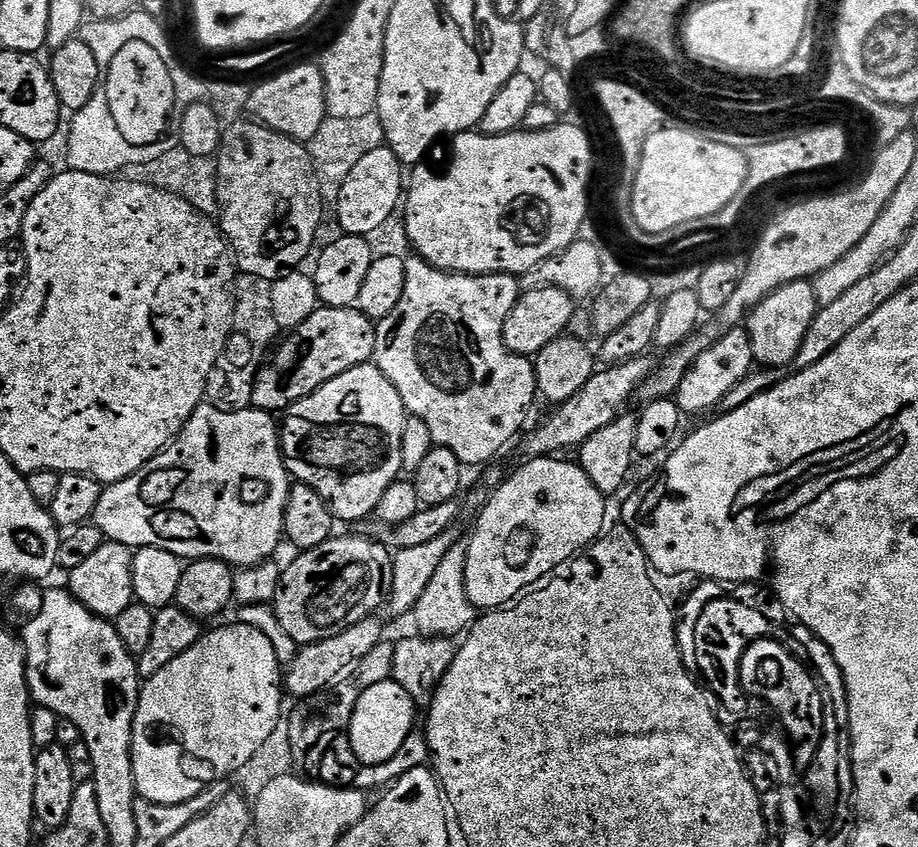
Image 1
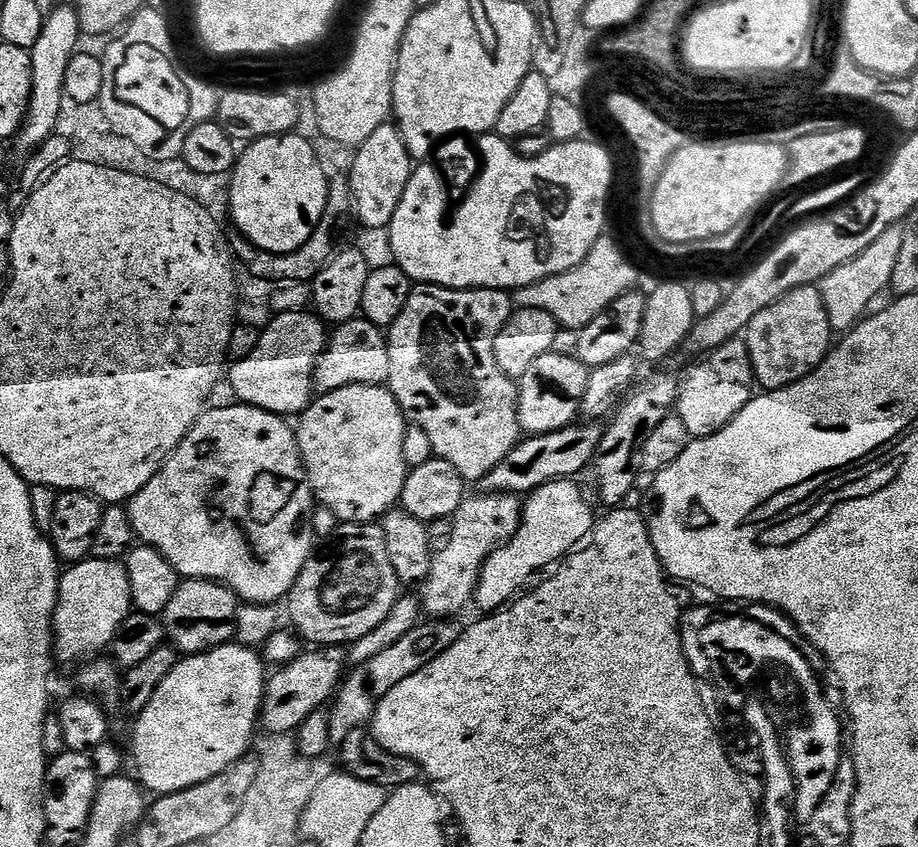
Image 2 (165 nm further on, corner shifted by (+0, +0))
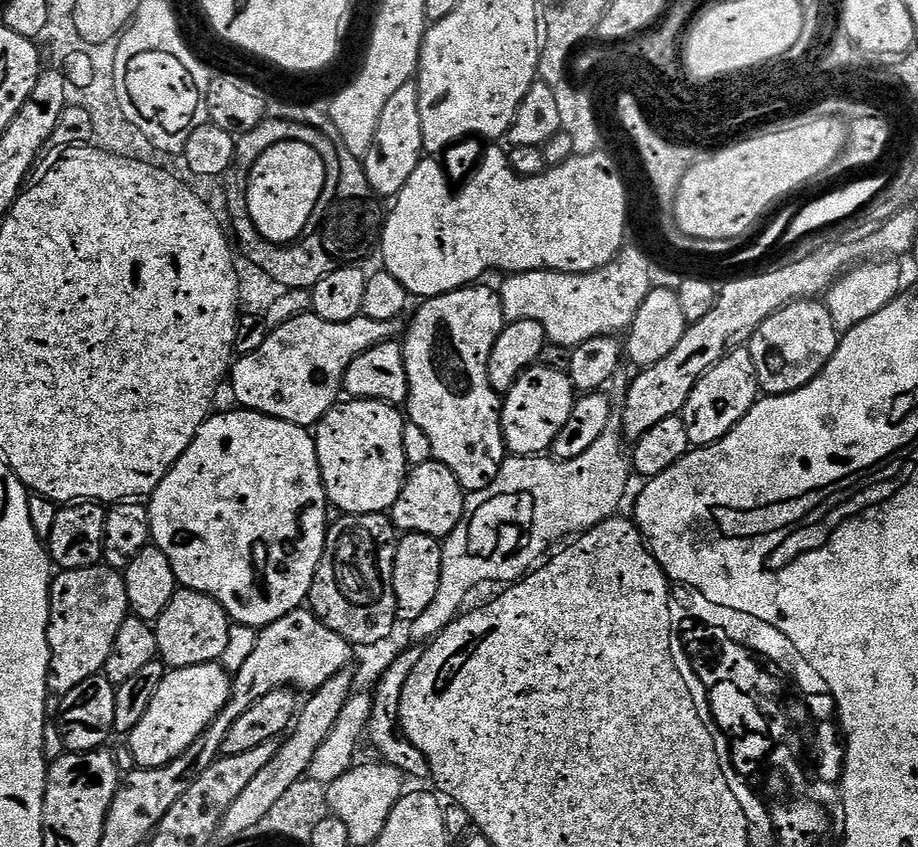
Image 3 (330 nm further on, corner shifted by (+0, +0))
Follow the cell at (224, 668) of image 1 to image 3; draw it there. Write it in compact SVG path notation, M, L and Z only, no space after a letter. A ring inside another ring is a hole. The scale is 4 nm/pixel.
M219 662L165 671L162 686L158 686L158 694L150 702L150 710L146 710L142 722L130 734L130 747L137 765L162 768L181 756L212 725L214 718L218 718L231 693L232 676Z

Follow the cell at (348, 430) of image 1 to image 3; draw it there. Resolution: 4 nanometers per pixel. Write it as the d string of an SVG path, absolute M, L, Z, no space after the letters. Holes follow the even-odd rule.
M348 398L337 403L316 424L314 435L318 466L322 470L322 482L331 507L350 516L374 514L375 512L387 513L392 509L410 471L408 459L402 450L405 423L405 417L399 407L383 404L380 400Z

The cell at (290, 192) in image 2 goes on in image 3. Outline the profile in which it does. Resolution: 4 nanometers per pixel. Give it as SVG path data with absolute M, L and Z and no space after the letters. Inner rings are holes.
M278 142L278 146L270 146L270 150L254 162L254 170L250 170L246 183L248 217L267 243L287 246L299 241L321 207L320 199L327 184L328 171L322 158L318 158L318 150L306 146L306 142Z

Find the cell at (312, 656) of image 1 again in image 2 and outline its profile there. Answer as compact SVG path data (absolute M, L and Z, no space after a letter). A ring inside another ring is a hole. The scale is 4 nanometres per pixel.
M320 646L315 650L301 651L299 656L293 658L290 663L277 667L276 672L267 677L264 685L264 702L260 706L259 723L263 731L268 734L282 735L295 733L303 724L307 716L313 715L325 701L325 704L333 697L346 672L346 652L340 646Z

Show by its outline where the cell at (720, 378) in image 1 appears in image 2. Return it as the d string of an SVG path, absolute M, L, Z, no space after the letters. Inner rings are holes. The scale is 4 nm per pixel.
M737 338L726 342L693 364L696 365L685 374L684 380L682 376L679 381L674 412L682 418L682 422L686 422L689 437L712 436L725 428L750 403L754 395L748 341Z

